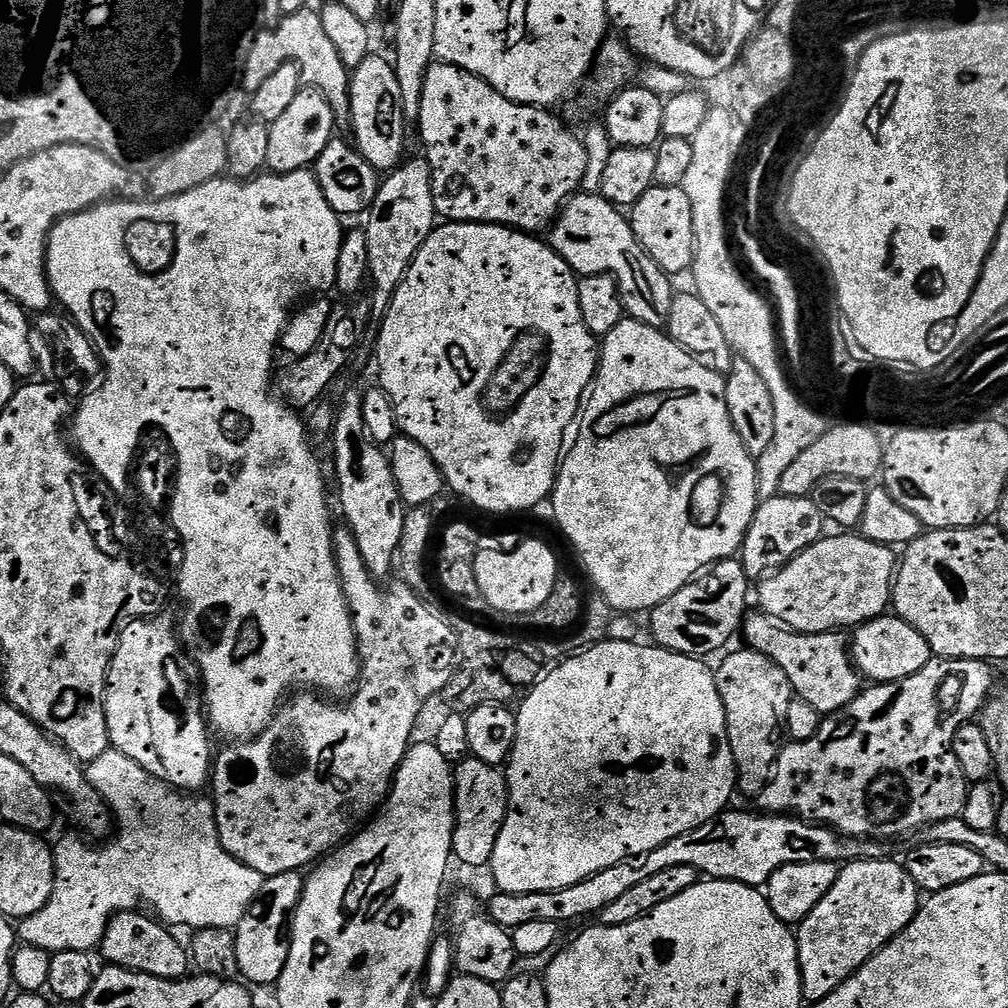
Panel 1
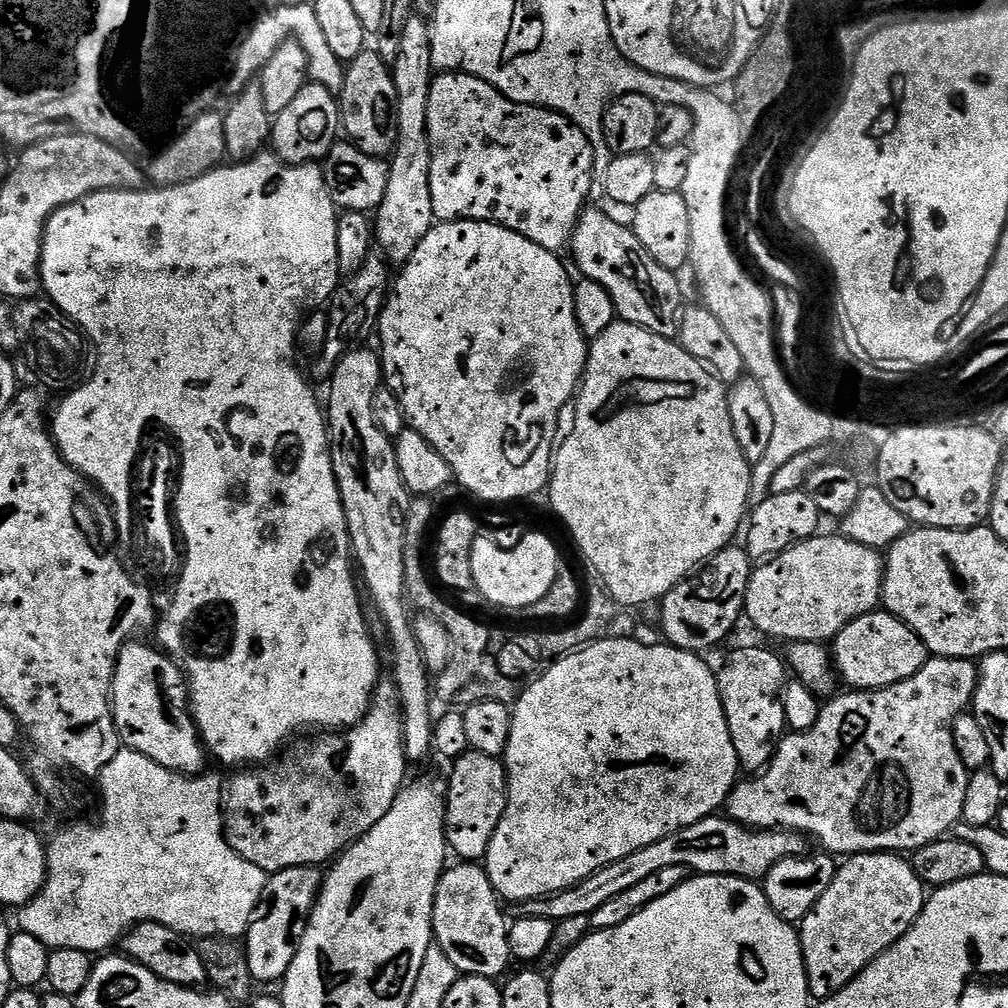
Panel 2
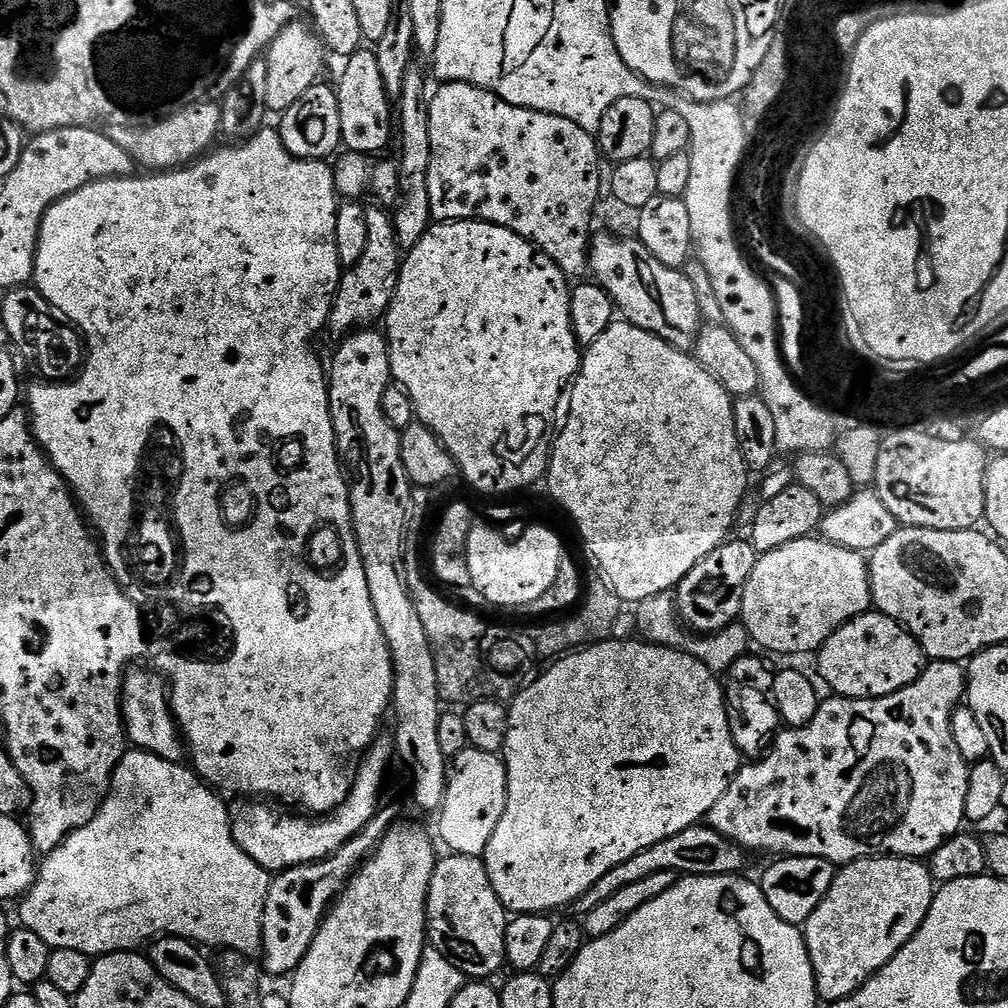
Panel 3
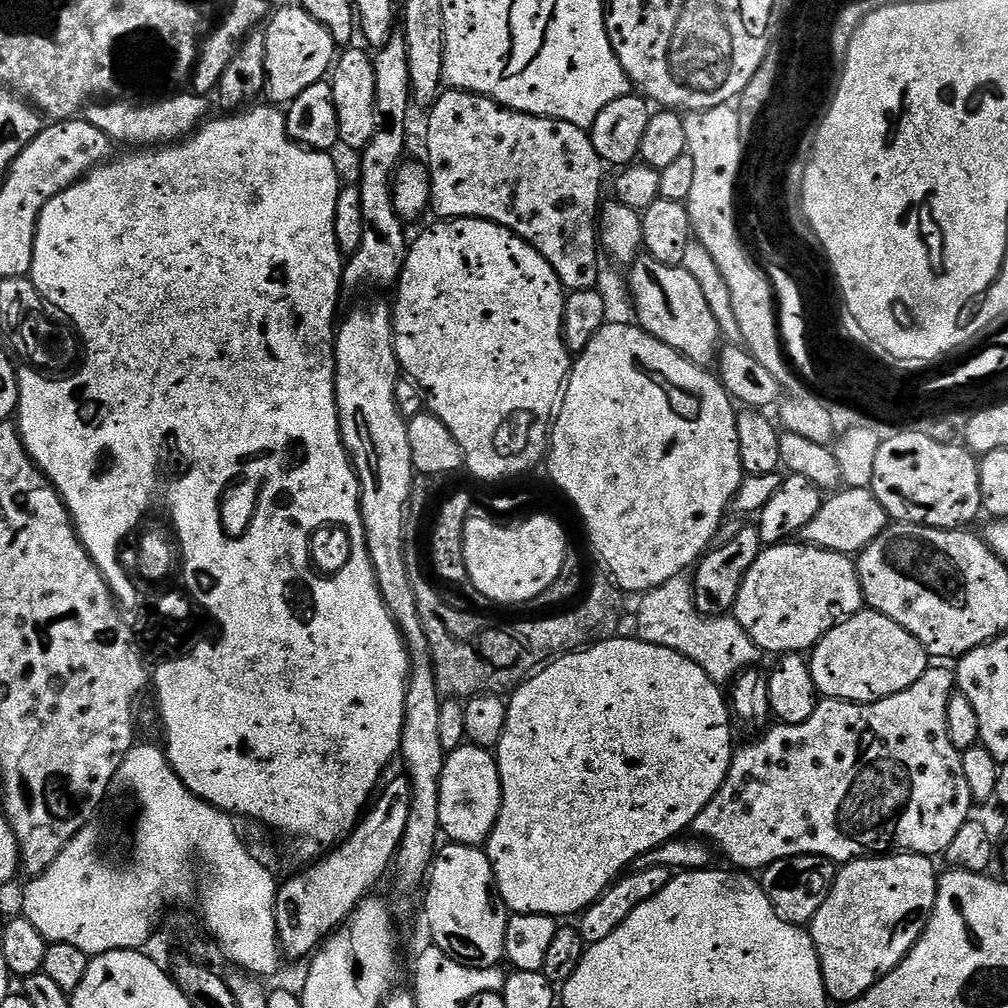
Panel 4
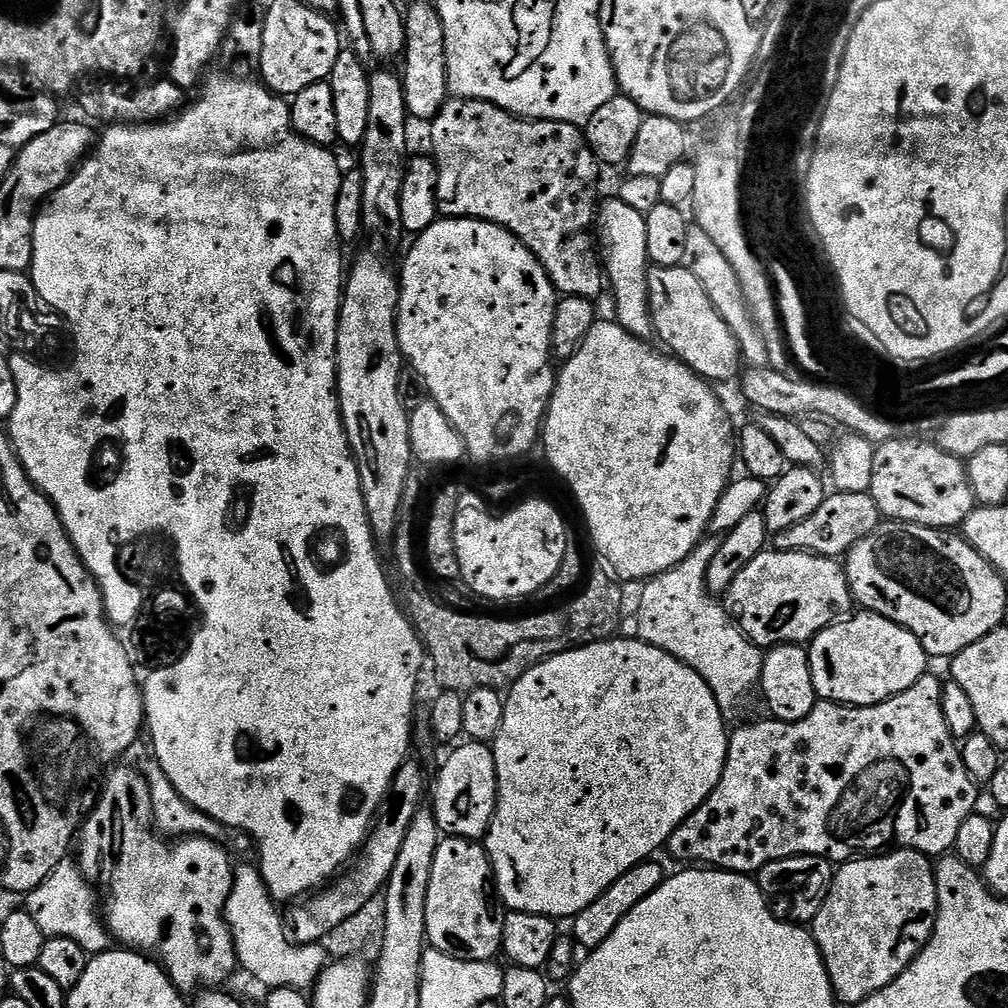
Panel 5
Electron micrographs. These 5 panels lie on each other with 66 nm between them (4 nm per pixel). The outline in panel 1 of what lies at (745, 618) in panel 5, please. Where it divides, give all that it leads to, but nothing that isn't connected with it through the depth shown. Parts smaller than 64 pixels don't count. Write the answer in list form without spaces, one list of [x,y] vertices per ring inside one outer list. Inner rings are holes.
[[[828,534],[817,544],[811,544],[759,585],[759,607],[766,615],[793,632],[835,632],[855,629],[889,611],[897,553],[859,534],[836,535],[840,536]]]

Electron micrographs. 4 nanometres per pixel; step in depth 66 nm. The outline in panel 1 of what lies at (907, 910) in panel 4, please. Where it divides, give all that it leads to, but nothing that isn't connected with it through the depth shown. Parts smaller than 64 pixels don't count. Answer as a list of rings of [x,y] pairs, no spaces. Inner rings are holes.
[[[892,859],[854,860],[845,863],[840,868],[834,886],[830,886],[826,898],[822,898],[822,902],[818,902],[818,906],[814,906],[814,910],[810,910],[807,918],[800,921],[795,929],[802,994],[809,1005],[815,1006],[822,998],[834,994],[834,990],[838,990],[838,986],[842,986],[846,978],[853,976],[871,956],[878,954],[878,950],[882,950],[894,937],[902,934],[902,930],[906,930],[915,918],[922,903],[922,893],[903,863],[899,859]]]

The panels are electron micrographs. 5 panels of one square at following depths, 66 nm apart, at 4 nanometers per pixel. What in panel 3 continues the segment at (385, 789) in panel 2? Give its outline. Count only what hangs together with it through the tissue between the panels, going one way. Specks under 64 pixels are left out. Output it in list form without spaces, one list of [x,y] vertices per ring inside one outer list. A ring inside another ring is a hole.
[[[377,739],[368,749],[363,757],[364,765],[354,772],[354,783],[347,798],[333,812],[313,818],[268,802],[240,802],[237,808],[233,807],[232,833],[238,846],[242,846],[242,850],[246,850],[246,854],[250,854],[250,858],[254,858],[254,862],[258,862],[258,866],[265,868],[269,874],[279,874],[287,868],[313,864],[332,856],[346,841],[357,836],[382,807],[380,791],[384,788],[384,775],[392,760],[394,764],[393,741],[384,739]]]

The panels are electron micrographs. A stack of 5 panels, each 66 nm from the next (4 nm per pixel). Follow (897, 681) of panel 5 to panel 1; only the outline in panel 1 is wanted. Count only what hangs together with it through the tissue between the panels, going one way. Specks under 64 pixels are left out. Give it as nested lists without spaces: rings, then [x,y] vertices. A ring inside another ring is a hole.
[[[885,614],[877,620],[867,620],[859,625],[850,636],[850,655],[861,677],[876,684],[889,684],[910,678],[934,658],[926,638],[922,638],[922,634],[914,630],[914,626],[895,614]]]

